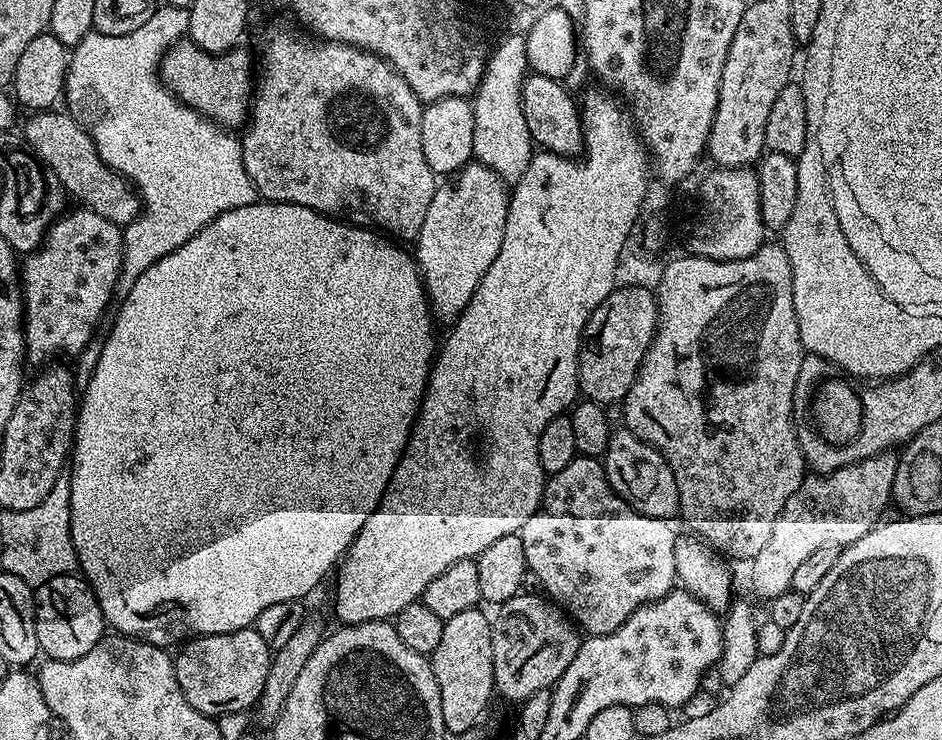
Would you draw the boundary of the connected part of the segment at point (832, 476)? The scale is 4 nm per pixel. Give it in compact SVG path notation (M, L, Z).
M886 451L881 452L878 456L847 464L833 472L805 475L798 490L794 490L794 494L786 502L786 506L782 506L780 517L774 522L774 530L770 533L766 546L762 546L762 550L758 550L758 554L750 561L752 588L764 599L764 602L770 602L791 589L794 582L794 570L798 570L798 565L805 558L810 558L810 554L815 554L816 551L822 550L826 546L834 546L843 550L849 544L858 542L858 538L862 538L862 534L866 534L881 523L882 517L885 515L885 513L883 514L884 507L892 500L896 462L897 457L891 451Z

